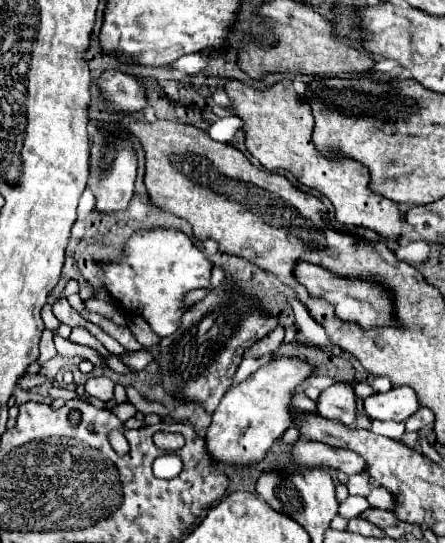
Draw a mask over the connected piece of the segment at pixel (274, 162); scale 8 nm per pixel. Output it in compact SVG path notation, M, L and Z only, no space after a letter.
M224 81L224 91L234 103L236 115L244 121L244 133L246 133L246 149L252 153L252 157L258 159L258 163L270 171L274 169L286 169L292 173L302 185L320 191L324 197L330 199L330 203L336 209L336 221L344 225L356 225L366 227L382 237L388 239L400 239L402 235L402 223L404 223L404 211L398 203L370 191L370 175L368 169L348 157L328 157L320 153L312 141L314 131L314 117L310 111L310 105L300 99L296 93L292 81L276 83L274 87L266 91L258 91L254 87L248 87L240 81Z

